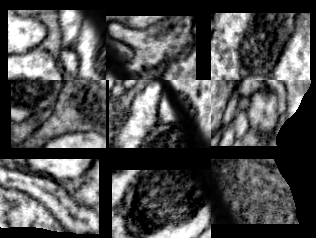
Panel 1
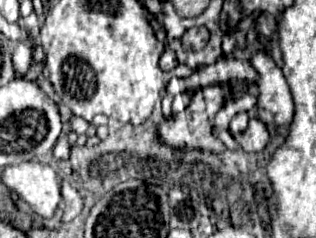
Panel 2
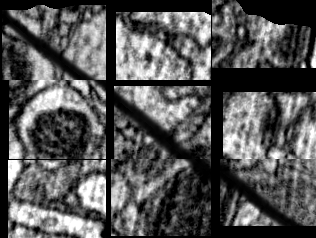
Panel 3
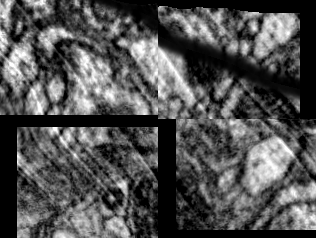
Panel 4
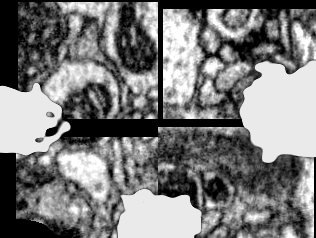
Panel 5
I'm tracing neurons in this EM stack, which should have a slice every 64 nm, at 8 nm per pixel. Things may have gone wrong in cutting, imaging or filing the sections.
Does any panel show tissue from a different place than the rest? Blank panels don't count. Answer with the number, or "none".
none

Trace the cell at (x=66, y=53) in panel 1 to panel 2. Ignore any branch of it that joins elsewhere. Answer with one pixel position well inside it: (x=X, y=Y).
(x=23, y=54)

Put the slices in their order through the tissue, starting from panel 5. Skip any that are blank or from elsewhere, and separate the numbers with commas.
5, 2, 4, 3, 1

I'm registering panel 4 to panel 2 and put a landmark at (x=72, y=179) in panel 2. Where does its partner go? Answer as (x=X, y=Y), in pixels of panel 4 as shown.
(x=235, y=155)

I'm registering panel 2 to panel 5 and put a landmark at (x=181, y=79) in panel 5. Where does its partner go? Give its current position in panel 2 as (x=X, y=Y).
(x=138, y=99)

